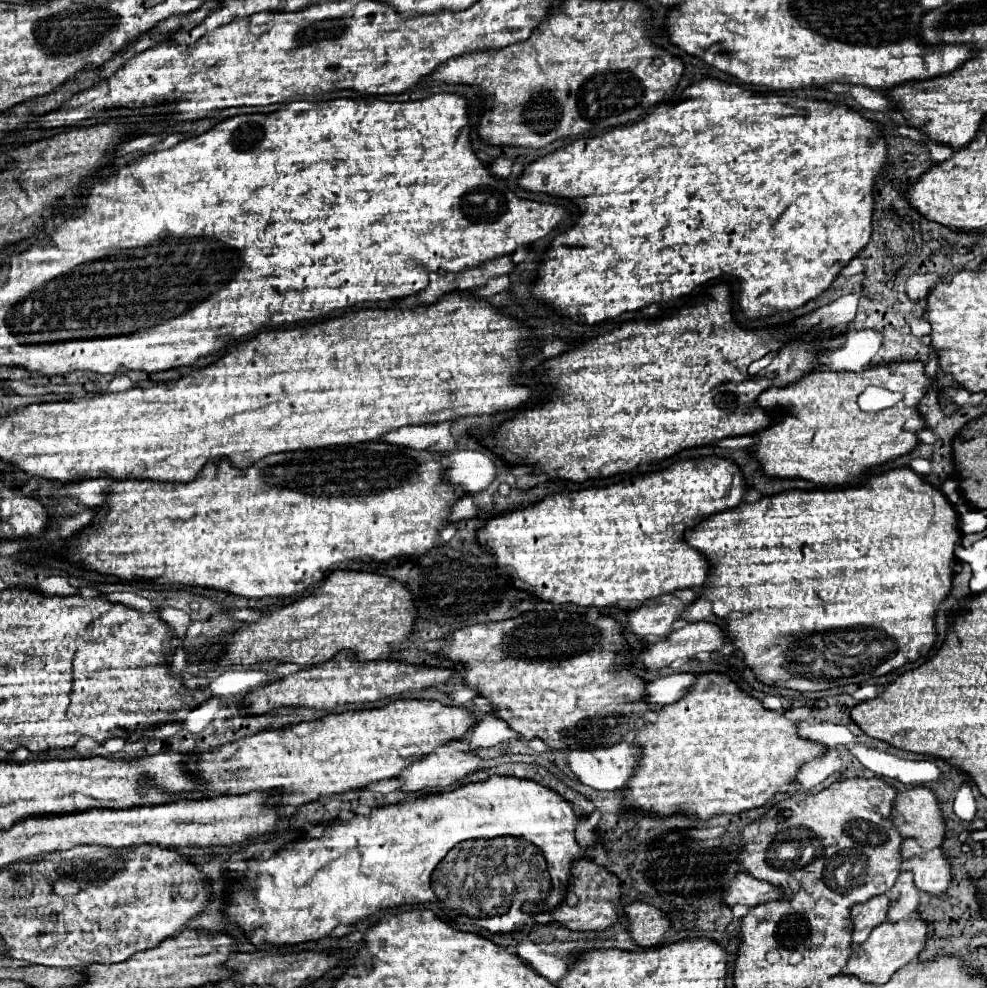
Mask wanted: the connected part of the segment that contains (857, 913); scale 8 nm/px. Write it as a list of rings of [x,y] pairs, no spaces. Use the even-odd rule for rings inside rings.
[[[879,894],[863,904],[855,904],[851,910],[853,944],[865,942],[867,934],[871,934],[871,930],[879,926],[879,922],[887,920],[887,910],[889,910],[889,898],[885,894]]]

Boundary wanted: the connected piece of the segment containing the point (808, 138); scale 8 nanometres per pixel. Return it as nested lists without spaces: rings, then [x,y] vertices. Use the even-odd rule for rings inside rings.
[[[705,78],[697,84],[691,84],[689,88],[685,88],[685,92],[679,96],[679,98],[671,98],[667,102],[663,102],[661,106],[657,106],[655,112],[651,112],[647,118],[643,118],[641,122],[635,122],[627,128],[615,128],[607,134],[601,134],[601,136],[595,136],[595,138],[583,138],[583,140],[575,140],[573,144],[569,146],[563,146],[563,148],[557,148],[555,152],[535,160],[533,164],[529,164],[523,172],[523,176],[519,178],[519,186],[525,188],[525,190],[533,190],[533,192],[547,192],[547,194],[555,194],[555,196],[563,196],[563,198],[573,198],[575,204],[581,208],[583,216],[579,218],[579,222],[575,224],[575,228],[567,230],[565,234],[557,236],[551,244],[551,250],[543,256],[543,264],[539,268],[539,280],[537,280],[537,286],[533,290],[533,294],[537,298],[541,298],[543,302],[551,304],[553,308],[557,308],[561,314],[565,316],[571,316],[575,322],[585,322],[585,324],[595,324],[595,322],[603,322],[603,320],[613,320],[617,316],[621,316],[623,312],[631,312],[631,310],[639,310],[643,306],[649,306],[649,304],[661,304],[661,302],[671,302],[671,300],[677,300],[685,294],[689,294],[695,286],[702,286],[706,283],[713,283],[726,281],[723,278],[727,278],[727,283],[731,287],[735,287],[734,298],[743,308],[743,312],[747,314],[747,318],[755,320],[759,316],[769,316],[771,312],[781,312],[781,310],[795,310],[799,306],[803,306],[807,300],[811,298],[817,298],[821,292],[825,292],[833,280],[839,276],[839,272],[849,264],[849,260],[853,260],[865,246],[867,242],[871,240],[871,230],[873,230],[873,206],[875,206],[875,186],[877,186],[877,178],[881,174],[885,174],[889,168],[889,156],[887,156],[887,142],[885,142],[885,136],[883,136],[883,128],[879,122],[871,122],[871,120],[865,120],[859,112],[851,110],[849,106],[845,104],[831,104],[831,102],[825,102],[825,100],[799,100],[799,98],[789,98],[789,96],[779,96],[779,94],[771,94],[771,92],[753,92],[753,90],[747,90],[747,88],[741,88],[737,84],[731,84],[731,82],[723,82],[723,80],[717,80],[717,78]]]

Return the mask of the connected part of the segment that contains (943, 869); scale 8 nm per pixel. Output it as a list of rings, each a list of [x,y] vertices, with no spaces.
[[[907,838],[903,842],[903,866],[901,870],[911,870],[915,874],[915,886],[927,894],[941,894],[951,886],[953,872],[951,862],[943,848],[923,848],[919,840]]]

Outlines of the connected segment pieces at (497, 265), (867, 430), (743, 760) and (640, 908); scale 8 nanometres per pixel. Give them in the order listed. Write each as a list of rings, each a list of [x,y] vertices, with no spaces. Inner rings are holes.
[[[503,256],[499,260],[483,264],[483,270],[489,272],[489,274],[493,274],[493,276],[503,276],[503,274],[509,274],[513,270],[513,266],[511,266],[511,260],[507,256]]]
[[[899,362],[899,364],[881,364],[881,366],[875,366],[871,370],[865,370],[865,372],[815,372],[815,374],[809,374],[809,378],[801,378],[799,382],[791,384],[791,386],[785,386],[785,388],[767,388],[761,396],[759,396],[759,406],[761,408],[767,408],[767,410],[781,410],[783,408],[783,416],[779,416],[779,420],[769,426],[767,430],[761,430],[755,434],[755,440],[757,440],[757,446],[755,446],[755,458],[761,462],[763,470],[767,476],[777,476],[777,478],[805,478],[805,480],[811,480],[815,484],[853,484],[853,482],[859,482],[861,476],[869,470],[869,468],[875,468],[875,466],[883,466],[887,464],[889,460],[895,460],[899,456],[905,456],[909,452],[913,452],[919,444],[919,432],[927,428],[927,422],[925,422],[925,416],[919,414],[919,402],[929,394],[931,386],[931,378],[925,374],[925,364],[923,362]],[[869,386],[881,386],[881,388],[887,388],[891,392],[899,392],[903,394],[903,400],[897,402],[893,408],[887,408],[887,410],[881,410],[881,412],[863,412],[859,406],[857,406],[857,398],[859,394],[869,388]]]
[[[721,672],[701,674],[689,692],[681,700],[663,706],[659,710],[659,718],[639,730],[635,740],[643,752],[637,770],[629,780],[623,808],[637,808],[661,816],[685,812],[699,820],[709,820],[719,814],[739,814],[767,804],[783,786],[797,782],[797,774],[803,764],[829,752],[827,746],[801,738],[799,728],[791,724],[783,712],[767,710],[761,700],[741,690],[727,674]]]
[[[635,902],[627,906],[625,912],[629,916],[629,932],[639,946],[657,946],[671,928],[669,916],[651,904]]]

